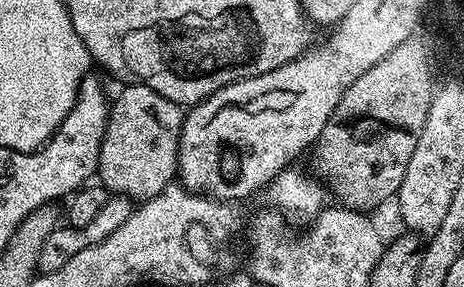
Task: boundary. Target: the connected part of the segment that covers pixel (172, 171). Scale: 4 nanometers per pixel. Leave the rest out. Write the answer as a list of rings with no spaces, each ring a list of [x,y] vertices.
[[[127,84],[122,89],[109,106],[97,178],[112,195],[146,200],[163,190],[165,180],[176,177],[185,110],[148,86]]]

